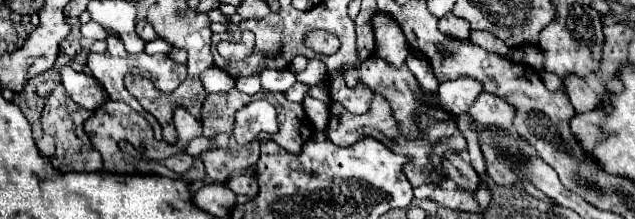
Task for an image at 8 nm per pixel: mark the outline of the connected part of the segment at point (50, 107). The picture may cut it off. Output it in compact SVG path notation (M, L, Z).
M45 81L37 87L37 97L41 97L45 101L43 113L41 113L41 125L43 125L43 133L51 135L55 139L55 155L51 157L51 165L63 173L67 171L99 171L101 165L101 155L95 151L95 147L91 145L83 123L93 115L91 111L77 107L77 103L73 103L73 99L69 99L69 95L65 93L65 87L57 81Z

